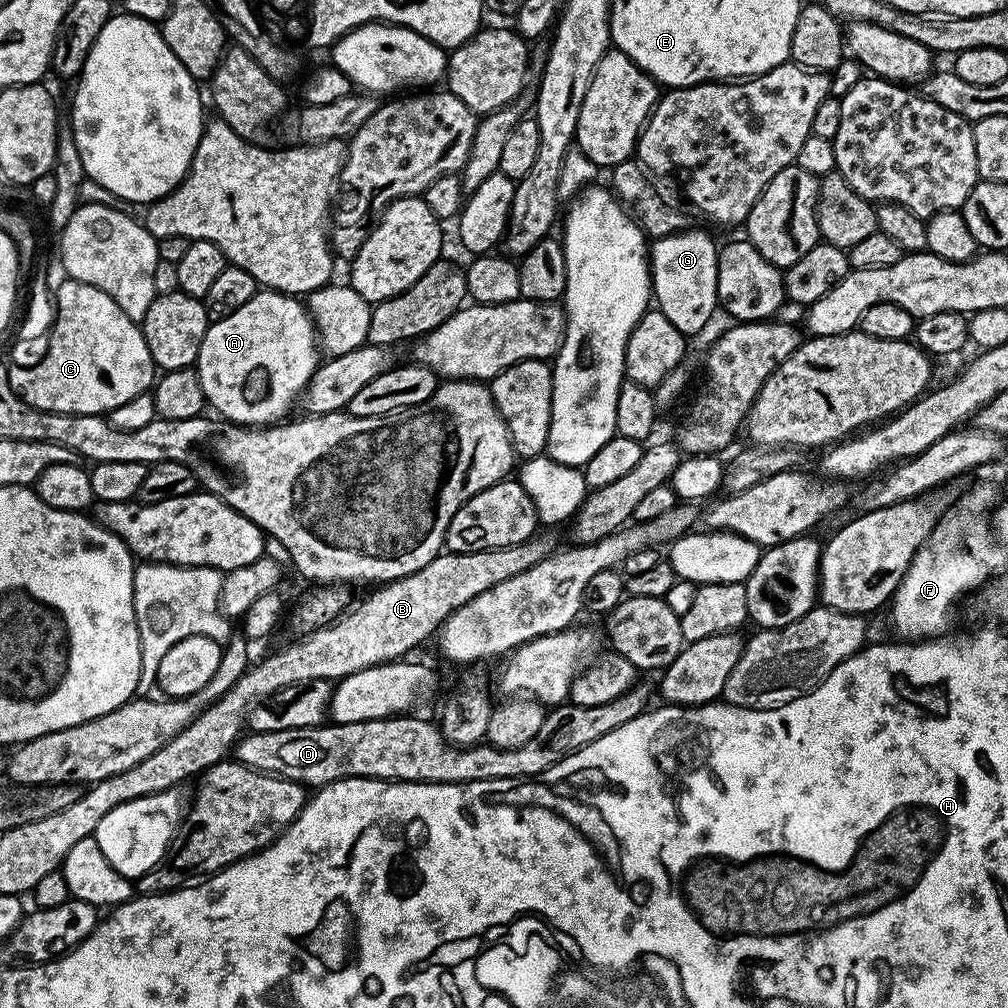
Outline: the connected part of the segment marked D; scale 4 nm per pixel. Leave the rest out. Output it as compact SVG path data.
M637 682L625 690L614 702L606 702L603 706L578 706L565 702L553 707L542 722L542 730L526 742L526 746L518 746L514 750L495 748L494 745L481 742L470 748L458 748L448 743L435 723L432 724L420 714L390 716L386 720L370 722L350 722L337 724L325 722L315 728L299 728L298 730L278 730L277 732L249 731L241 735L234 748L235 759L253 768L255 772L269 772L272 776L281 776L305 786L323 786L333 784L335 780L345 780L351 776L361 776L371 780L406 780L418 784L469 784L475 780L497 780L498 778L518 778L523 780L542 774L550 766L563 760L570 752L586 746L602 734L610 734L610 730L618 730L618 726L630 722L630 718L638 718L649 707L648 699L654 696L654 688L643 682Z

